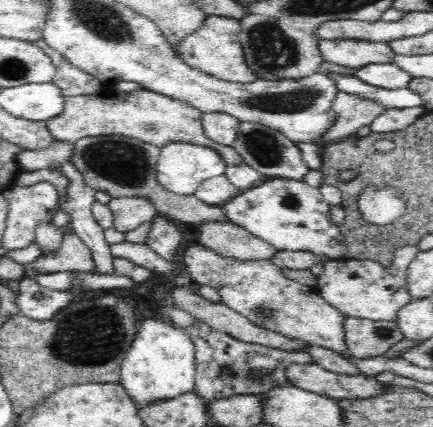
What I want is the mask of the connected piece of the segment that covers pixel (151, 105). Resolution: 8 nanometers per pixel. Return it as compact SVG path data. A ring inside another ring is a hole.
M108 87L97 94L65 97L63 112L46 120L46 125L54 140L59 142L75 142L83 137L115 134L141 140L160 149L171 142L189 142L212 148L228 166L245 165L235 148L217 144L207 138L202 114L203 112L182 100L157 94L146 88L139 87L134 91L124 92Z

